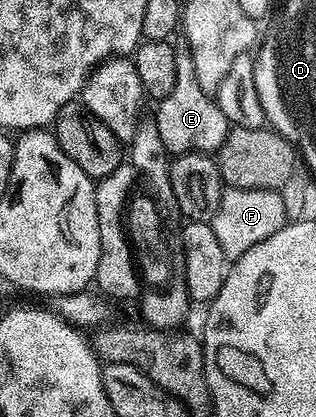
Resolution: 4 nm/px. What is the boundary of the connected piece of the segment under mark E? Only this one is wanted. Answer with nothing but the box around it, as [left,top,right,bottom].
[154,38,230,156]

